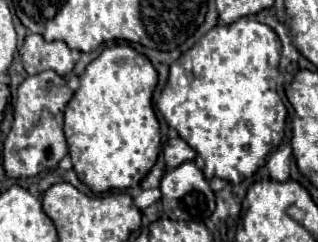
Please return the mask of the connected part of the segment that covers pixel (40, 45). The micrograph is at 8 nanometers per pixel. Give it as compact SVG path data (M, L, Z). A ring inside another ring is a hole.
M26 34L20 56L28 74L56 70L60 76L66 76L74 68L70 48L64 42L46 42L40 34Z

